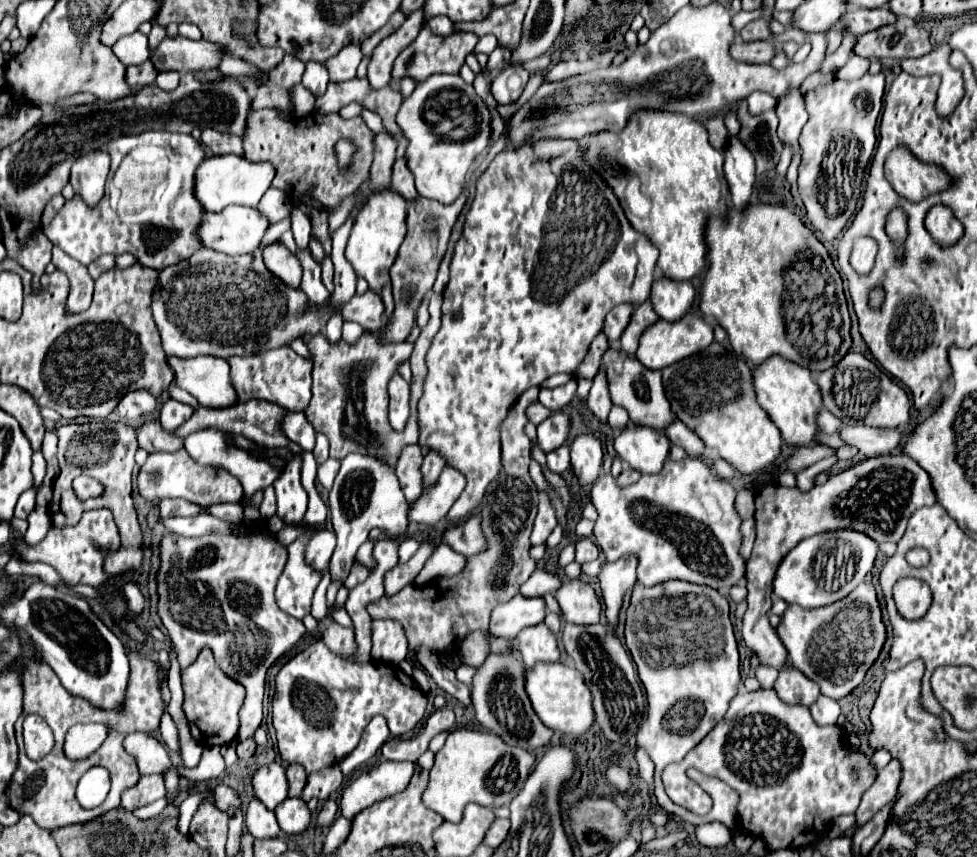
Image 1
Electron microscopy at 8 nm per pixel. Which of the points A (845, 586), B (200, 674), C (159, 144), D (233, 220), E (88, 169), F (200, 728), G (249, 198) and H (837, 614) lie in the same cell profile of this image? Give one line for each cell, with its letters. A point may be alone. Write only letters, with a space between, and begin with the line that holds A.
A
B F
C
D
E
G
H

